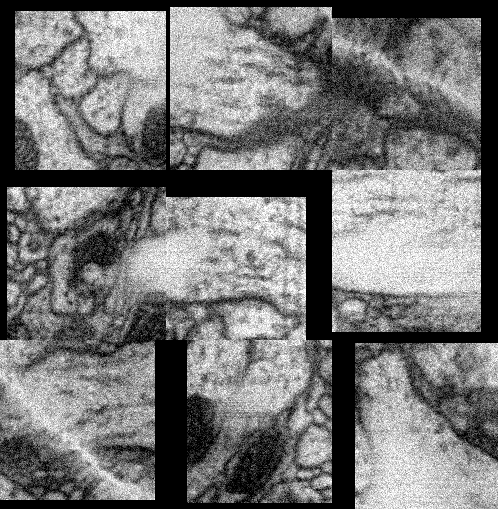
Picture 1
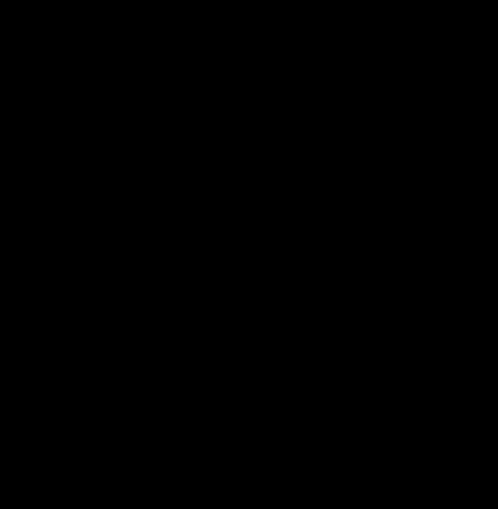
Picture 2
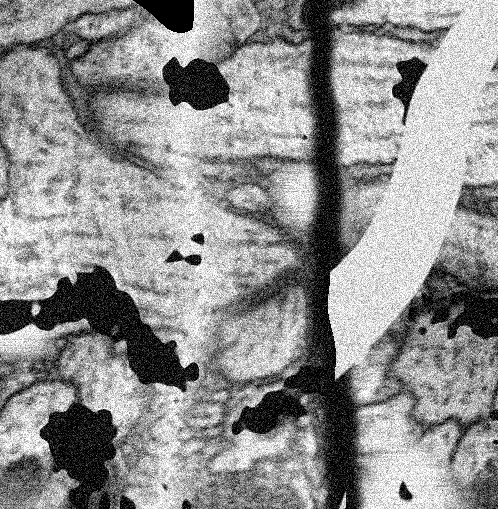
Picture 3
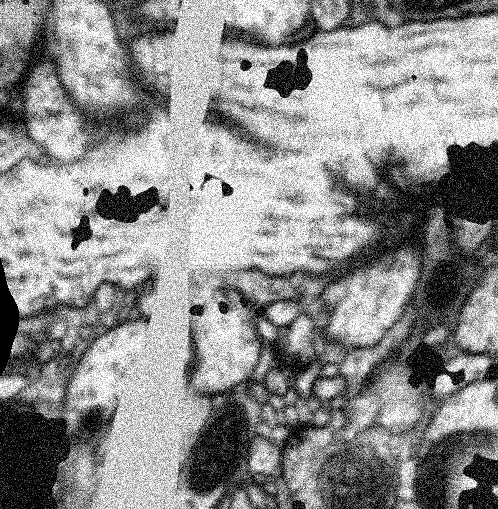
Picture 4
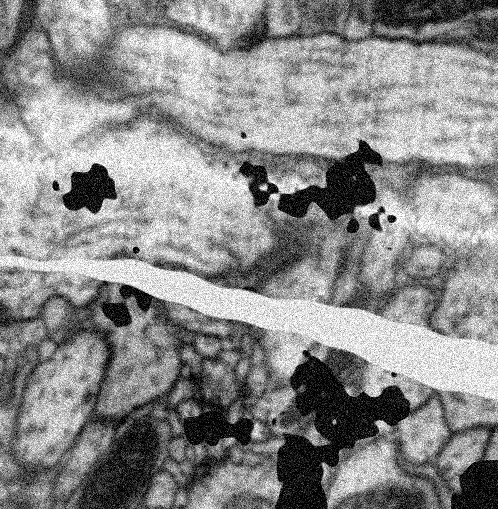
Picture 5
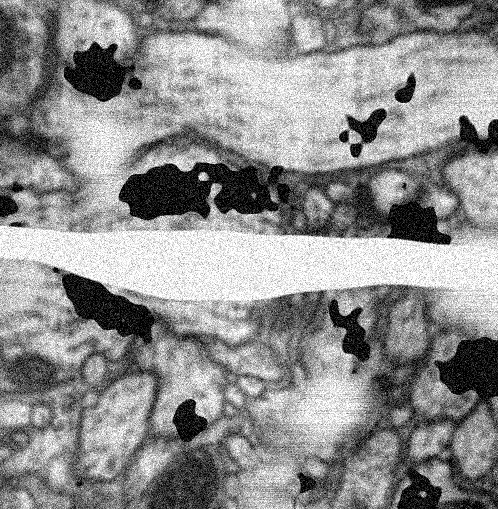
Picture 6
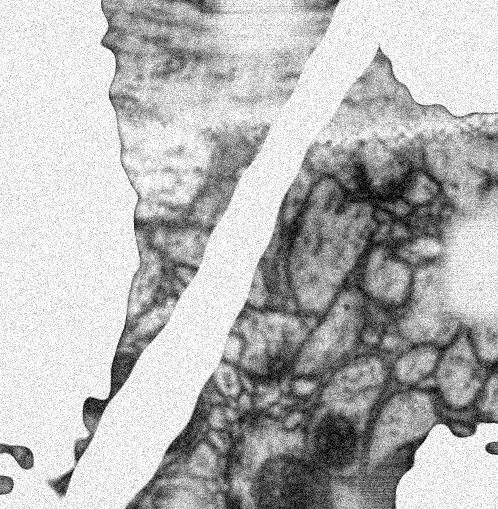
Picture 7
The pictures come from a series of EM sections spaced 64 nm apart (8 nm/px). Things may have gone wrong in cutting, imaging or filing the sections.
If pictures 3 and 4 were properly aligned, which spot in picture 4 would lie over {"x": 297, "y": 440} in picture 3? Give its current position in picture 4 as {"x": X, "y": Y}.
{"x": 387, "y": 413}

